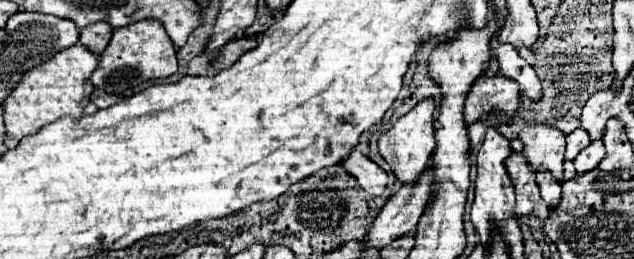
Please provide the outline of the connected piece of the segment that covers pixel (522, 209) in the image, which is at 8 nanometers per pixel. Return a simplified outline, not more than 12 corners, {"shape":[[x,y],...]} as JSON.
{"shape":[[523,153],[505,161],[517,193],[515,215],[529,215],[541,199],[535,171]]}

